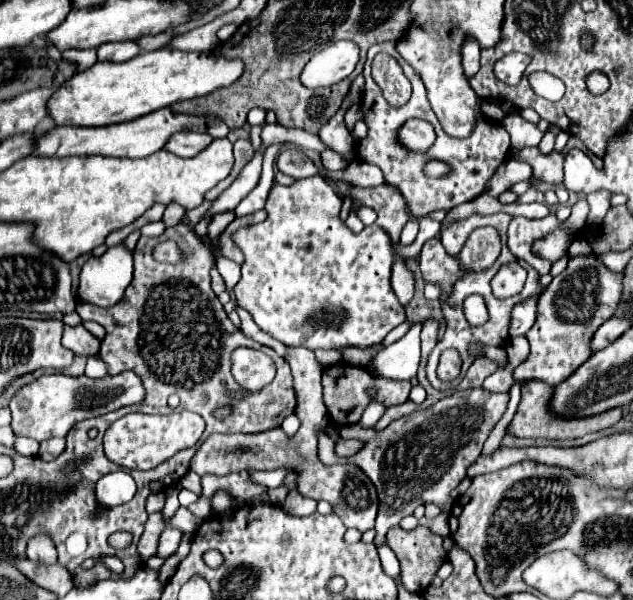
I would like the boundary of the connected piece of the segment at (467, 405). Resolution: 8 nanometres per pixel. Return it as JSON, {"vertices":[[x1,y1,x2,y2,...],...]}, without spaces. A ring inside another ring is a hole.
{"vertices":[[481,388,453,392,437,402,437,406,411,412,383,430,369,430,371,440,353,458,333,456,333,444,323,438,323,428,317,430,318,456,323,464,355,462,377,486,379,514,375,520,375,544,385,542,389,528,397,526,403,516,413,514,419,504,435,502,443,512,453,502,451,492,467,476,467,468,479,458,485,440,493,426,503,416,509,394,491,394]]}

